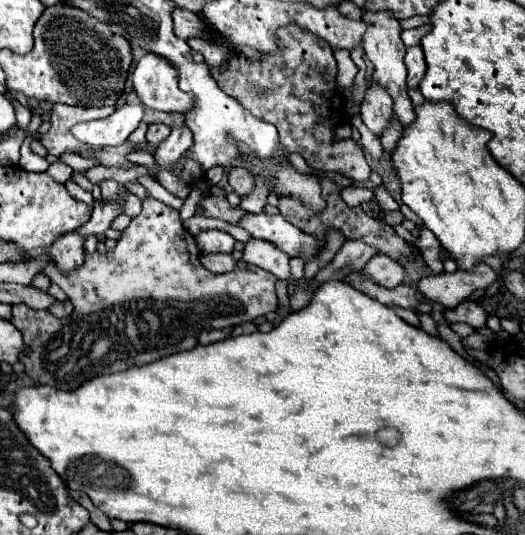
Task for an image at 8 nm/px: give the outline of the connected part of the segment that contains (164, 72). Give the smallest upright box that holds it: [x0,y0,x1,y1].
[133,53,195,113]

